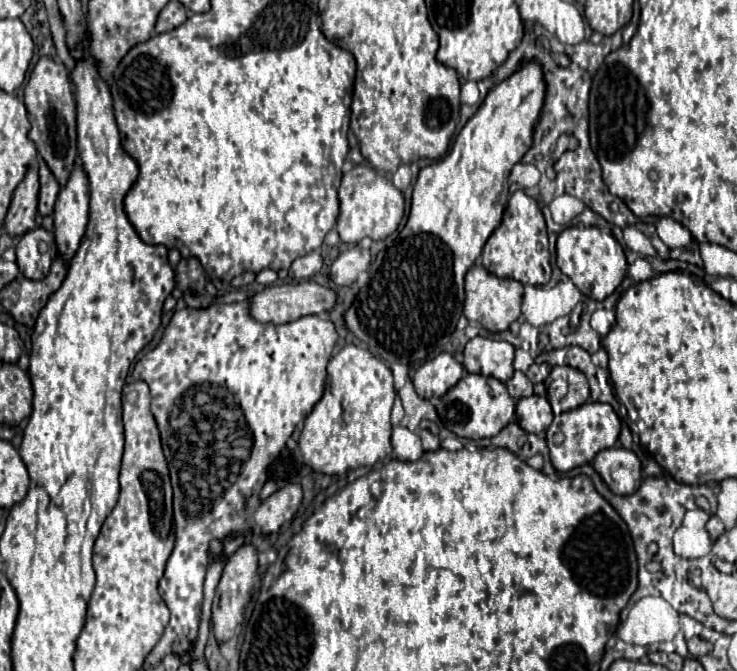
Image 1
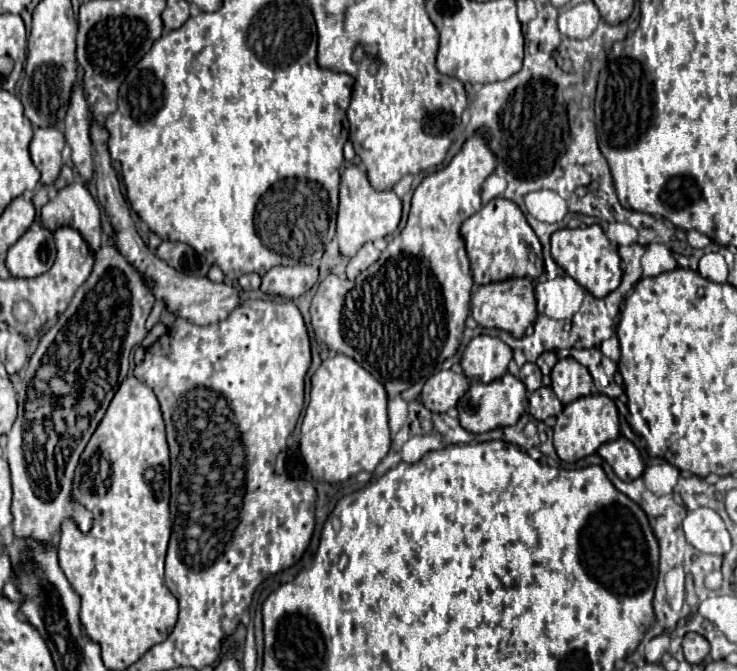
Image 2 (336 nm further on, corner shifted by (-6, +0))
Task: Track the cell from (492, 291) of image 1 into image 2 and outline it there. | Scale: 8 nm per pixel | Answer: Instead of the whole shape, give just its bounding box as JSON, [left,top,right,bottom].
[471,278,537,338]

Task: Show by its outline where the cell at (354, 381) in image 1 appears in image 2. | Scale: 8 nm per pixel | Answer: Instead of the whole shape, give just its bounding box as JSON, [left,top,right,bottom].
[301,354,391,484]

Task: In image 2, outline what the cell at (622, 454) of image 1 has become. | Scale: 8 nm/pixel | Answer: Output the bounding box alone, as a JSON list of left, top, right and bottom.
[597,438,645,480]

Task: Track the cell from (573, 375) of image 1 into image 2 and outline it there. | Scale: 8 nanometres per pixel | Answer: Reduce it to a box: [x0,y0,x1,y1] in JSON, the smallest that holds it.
[551,356,593,404]

